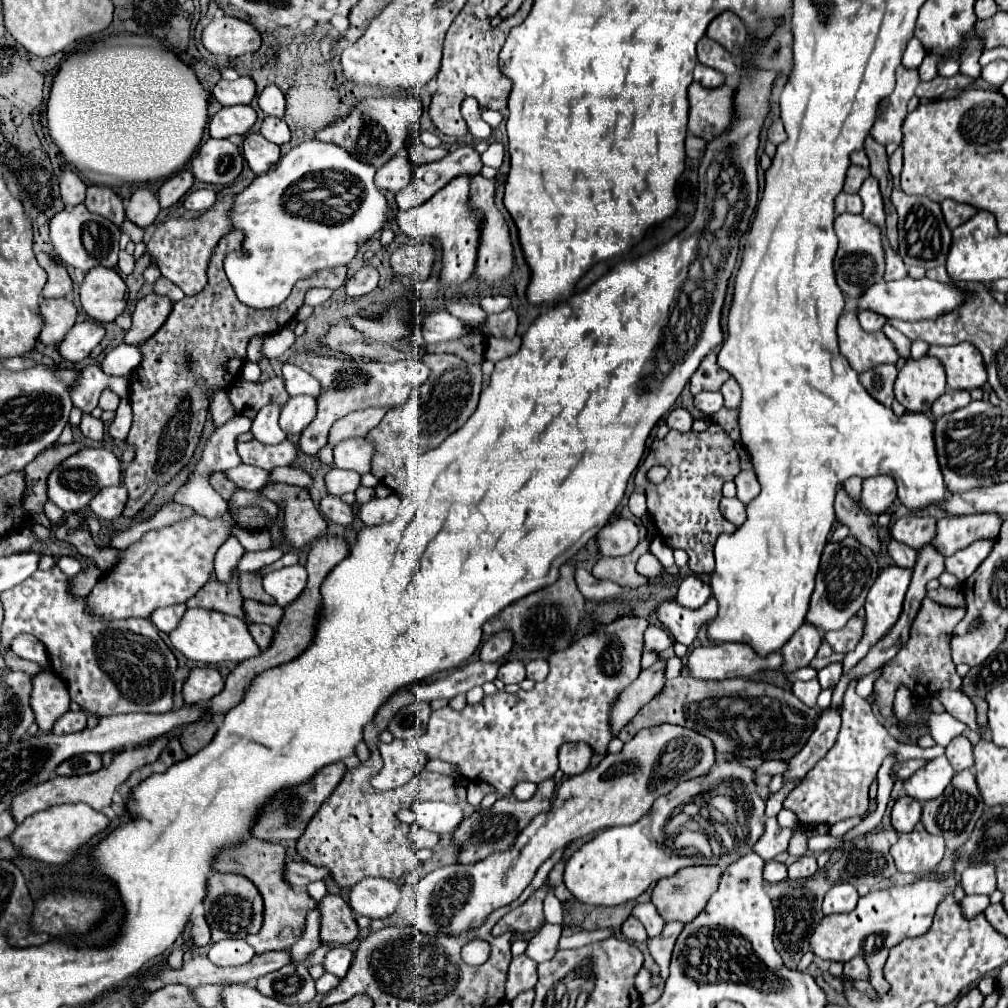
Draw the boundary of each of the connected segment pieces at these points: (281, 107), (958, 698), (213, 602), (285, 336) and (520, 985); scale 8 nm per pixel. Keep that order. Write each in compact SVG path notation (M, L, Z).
M273 85L265 87L257 101L259 101L259 107L263 109L265 115L273 115L273 117L279 117L279 119L283 117L283 113L285 113L285 97L283 97L279 87L273 87Z
M941 691L941 693L937 693L937 699L945 705L945 711L949 711L953 717L963 721L969 729L973 729L973 731L979 729L977 709L967 695L963 695L961 691Z
M233 571L231 581L219 581L219 579L209 579L195 597L187 601L187 607L203 607L203 609L213 609L219 613L235 615L243 619L243 609L241 609L241 593L237 585L237 571Z
M283 327L281 331L263 337L261 351L263 351L265 359L277 359L277 357L281 357L293 345L293 341L295 341L293 331L287 329L287 327Z
M519 955L511 961L505 981L505 1001L513 1001L519 993L533 989L537 983L537 963L527 955Z

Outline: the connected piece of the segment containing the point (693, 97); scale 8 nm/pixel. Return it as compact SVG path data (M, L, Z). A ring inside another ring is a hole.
M691 83L689 85L689 131L695 137L701 137L705 141L713 141L713 137L719 137L729 129L729 121L733 119L733 87L721 85L717 89L705 89L703 85Z

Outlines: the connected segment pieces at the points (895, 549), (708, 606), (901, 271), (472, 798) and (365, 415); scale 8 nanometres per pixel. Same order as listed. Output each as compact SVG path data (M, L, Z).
M891 541L889 547L887 547L887 551L889 551L889 555L893 557L893 561L895 561L899 567L909 567L909 569L913 569L915 563L917 563L917 551L911 549L909 545Z
M711 595L709 601L693 611L693 609L683 609L681 605L677 605L675 601L661 601L655 607L657 619L669 629L669 633L675 637L677 643L683 643L687 647L693 645L695 635L699 631L699 627L707 621L711 621L717 615L717 601Z
M883 241L885 245L885 261L887 261L887 271L885 271L885 281L893 281L893 279L903 279L907 275L907 265L901 261L901 257L887 245L887 241Z
M471 783L469 787L467 787L467 799L469 799L469 803L473 803L475 807L481 803L481 799L487 795L487 793L491 793L491 791L495 791L493 787L489 787L487 783Z
M371 407L371 409L363 409L363 411L355 411L349 413L347 417L339 419L331 431L329 431L329 441L327 445L317 453L319 461L325 465L331 465L331 451L337 443L345 441L347 437L363 437L367 435L373 427L379 425L379 421L383 419L383 415L387 413L387 409L381 407Z

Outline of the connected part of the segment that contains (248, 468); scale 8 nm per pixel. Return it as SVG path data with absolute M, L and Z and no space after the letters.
M239 465L235 469L227 471L227 477L241 489L249 489L249 491L257 491L261 487L265 487L271 479L271 473L265 473L265 469L257 469L253 465Z

